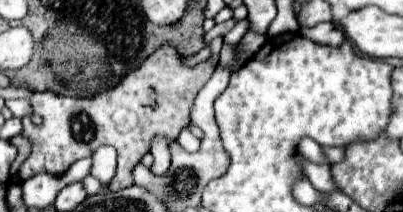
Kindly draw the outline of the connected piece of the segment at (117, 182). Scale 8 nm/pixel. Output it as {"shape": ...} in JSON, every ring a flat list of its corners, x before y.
{"shape":[[162,46,156,52,152,52,136,70,128,72,120,82,94,98,68,98,58,96,54,92,34,92,32,94,32,116,22,118,22,136,30,140,32,152,28,160,20,166,18,176,22,180,28,180,36,174,52,174,62,176,76,160,91,157,96,148,100,146,114,146,118,150,118,170,114,176,114,184,110,184,110,190,122,190,132,186,132,168,140,162,144,154,150,152,152,140,156,134,174,134,174,138,180,134,184,126,190,124,190,108,198,94,198,90,206,84,206,80,212,76,214,66,210,62,202,62,196,68,182,66,182,56,172,46]]}

